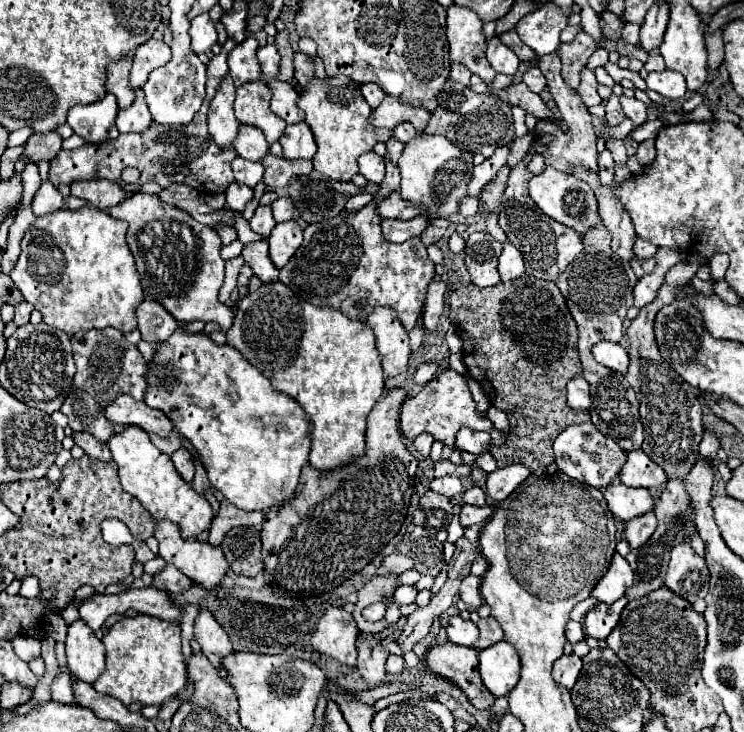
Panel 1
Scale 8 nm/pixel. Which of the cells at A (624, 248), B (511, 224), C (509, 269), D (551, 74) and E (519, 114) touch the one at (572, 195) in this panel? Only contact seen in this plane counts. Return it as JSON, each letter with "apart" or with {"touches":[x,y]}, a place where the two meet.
{"A":{"touches":[593,192]},"B":{"touches":[547,214]},"C":"apart","D":{"touches":[559,169]},"E":"apart"}

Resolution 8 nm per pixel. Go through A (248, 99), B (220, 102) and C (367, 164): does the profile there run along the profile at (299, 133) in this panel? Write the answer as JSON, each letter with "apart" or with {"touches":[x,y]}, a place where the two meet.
{"A":{"touches":[283,132]},"B":"apart","C":"apart"}

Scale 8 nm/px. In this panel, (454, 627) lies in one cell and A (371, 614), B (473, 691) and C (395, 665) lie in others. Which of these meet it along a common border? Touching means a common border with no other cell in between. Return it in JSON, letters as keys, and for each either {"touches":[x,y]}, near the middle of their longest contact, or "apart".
{"A":"apart","B":{"touches":[460,644]},"C":"apart"}

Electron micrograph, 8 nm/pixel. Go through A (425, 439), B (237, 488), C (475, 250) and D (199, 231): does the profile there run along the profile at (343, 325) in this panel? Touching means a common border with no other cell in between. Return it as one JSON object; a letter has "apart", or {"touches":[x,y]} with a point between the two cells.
{"A":"apart","B":{"touches":[302,410]},"C":"apart","D":{"touches":[232,321]}}

